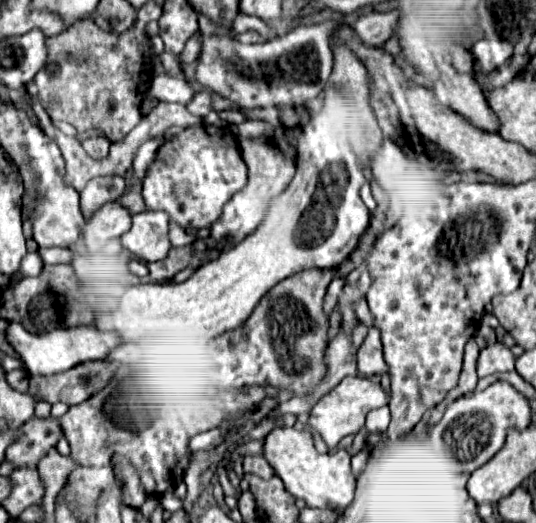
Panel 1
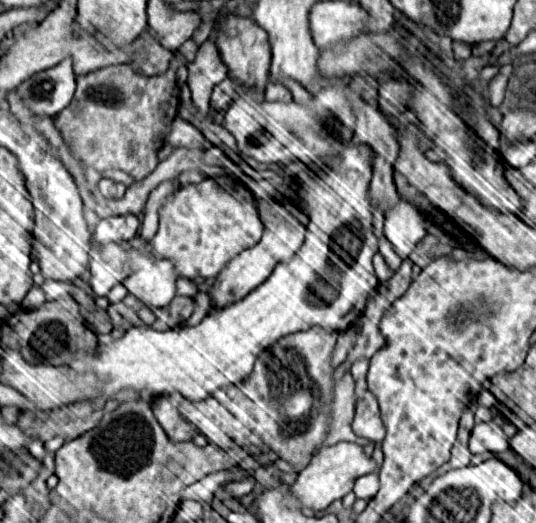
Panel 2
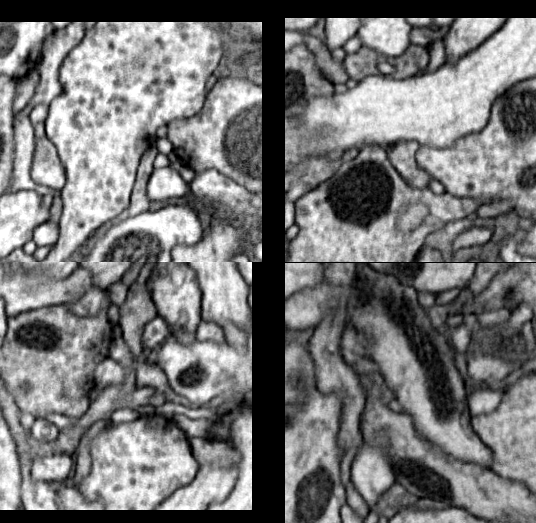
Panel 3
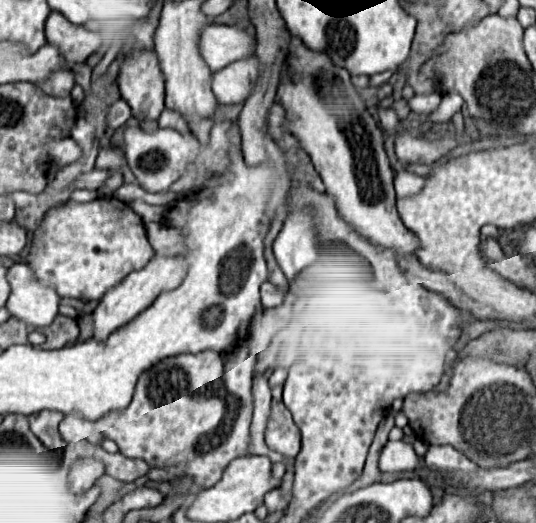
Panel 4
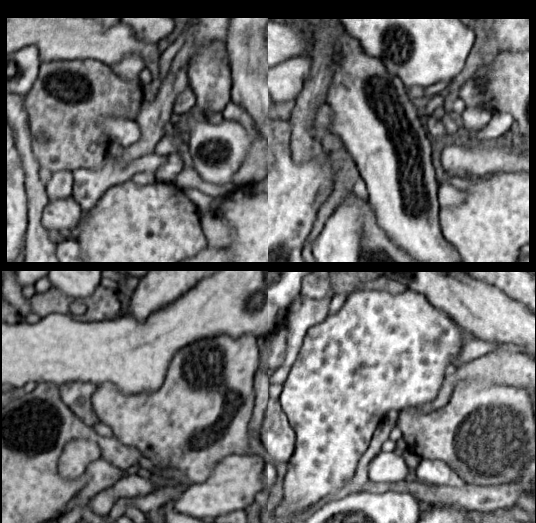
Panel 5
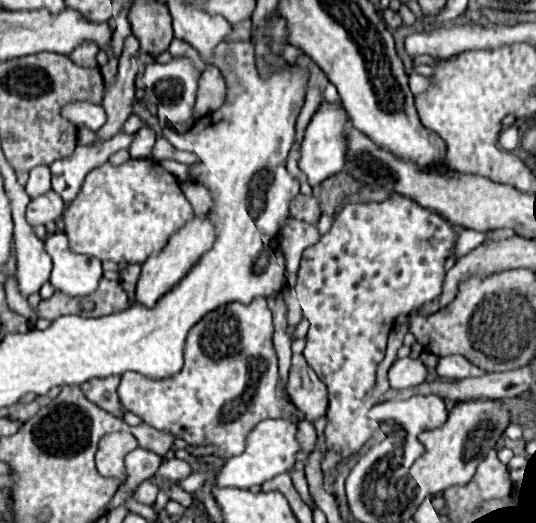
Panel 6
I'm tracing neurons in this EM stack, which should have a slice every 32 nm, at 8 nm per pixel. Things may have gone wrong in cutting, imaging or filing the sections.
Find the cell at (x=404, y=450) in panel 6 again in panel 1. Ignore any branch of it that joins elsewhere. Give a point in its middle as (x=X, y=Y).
(x=472, y=433)

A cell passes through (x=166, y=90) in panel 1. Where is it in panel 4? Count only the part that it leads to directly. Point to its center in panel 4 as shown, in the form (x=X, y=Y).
(x=64, y=153)

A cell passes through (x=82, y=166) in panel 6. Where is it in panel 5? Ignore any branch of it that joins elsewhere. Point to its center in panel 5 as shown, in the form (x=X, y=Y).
(x=90, y=185)

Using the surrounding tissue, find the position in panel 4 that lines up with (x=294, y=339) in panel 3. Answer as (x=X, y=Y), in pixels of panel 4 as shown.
(x=223, y=113)

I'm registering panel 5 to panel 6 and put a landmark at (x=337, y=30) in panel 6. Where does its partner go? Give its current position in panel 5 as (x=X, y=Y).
(x=377, y=127)

